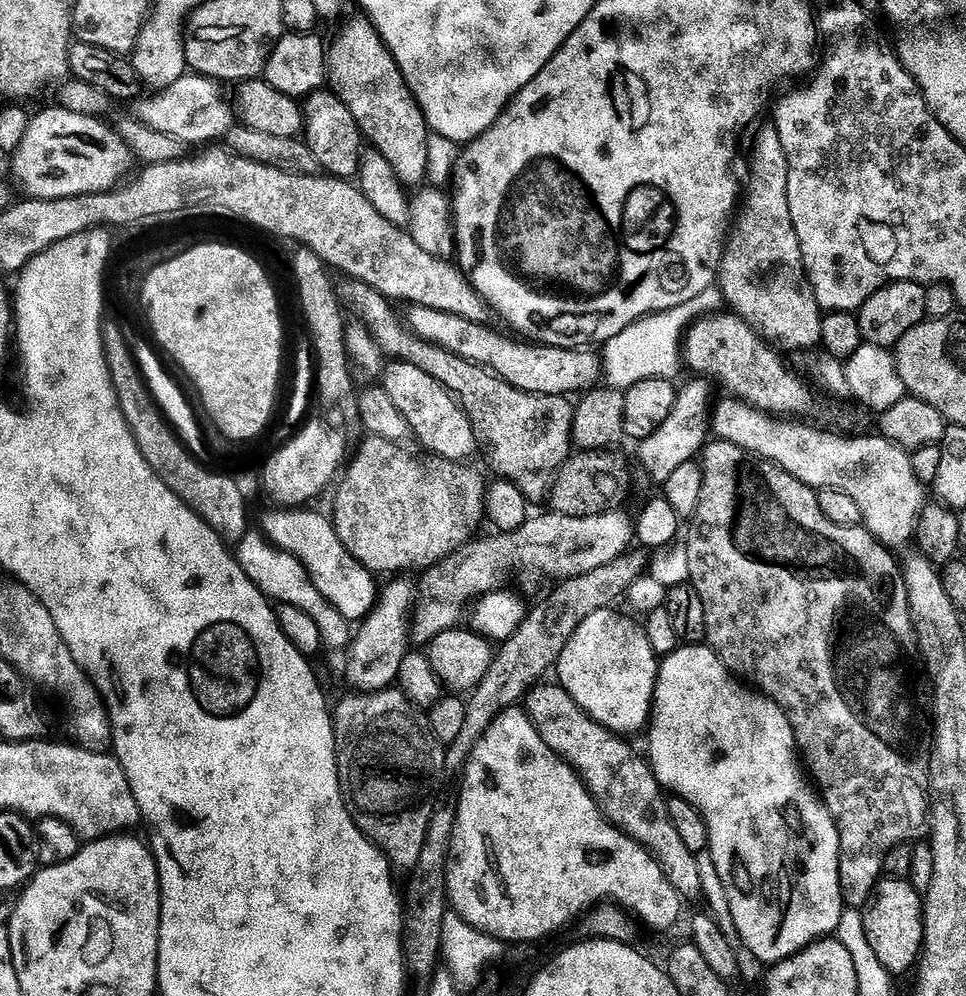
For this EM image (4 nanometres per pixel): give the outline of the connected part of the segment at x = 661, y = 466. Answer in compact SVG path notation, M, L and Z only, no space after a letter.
M695 377L687 386L681 385L677 391L674 409L669 418L655 431L650 438L639 443L638 456L647 472L657 481L663 484L670 478L680 465L695 459L705 448L710 438L712 408L708 398L711 384L703 377Z

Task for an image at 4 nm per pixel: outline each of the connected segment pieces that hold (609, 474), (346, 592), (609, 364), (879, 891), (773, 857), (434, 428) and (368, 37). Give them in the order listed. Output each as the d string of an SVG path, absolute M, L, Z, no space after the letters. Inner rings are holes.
M580 450L569 456L568 461L560 467L556 479L552 482L550 489L551 511L561 512L563 516L586 518L592 509L600 510L605 506L623 505L629 499L630 493L618 490L618 486L620 486L618 474L626 476L626 472L634 472L634 468L622 453L616 451L620 450Z
M272 510L262 524L264 535L276 546L302 565L303 571L306 570L307 579L322 594L322 598L334 605L338 610L338 614L342 614L345 620L349 622L363 621L373 607L375 597L378 592L378 584L376 588L377 577L369 572L367 568L363 568L349 552L344 549L342 542L336 537L336 530L333 521L327 515L324 516L320 512L304 512L308 510Z
M713 286L682 306L658 312L654 316L645 316L626 326L622 334L603 345L602 372L607 383L616 389L627 390L650 378L675 381L680 372L680 364L682 368L682 345L685 343L686 333L701 318L719 313L723 304L724 295L719 287Z
M908 878L881 879L864 915L865 936L874 957L893 977L917 967L924 946L924 901Z
M685 644L663 657L659 661L659 672L656 680L655 700L652 703L650 727L648 732L647 759L652 766L652 773L661 789L675 794L681 800L688 800L700 811L706 822L708 831L708 852L713 856L714 867L718 870L725 896L728 899L727 915L732 916L732 924L740 935L740 944L758 958L761 965L771 966L780 964L786 958L790 958L796 952L801 952L813 941L828 938L837 931L846 905L840 893L840 843L838 842L838 830L832 821L823 799L817 798L818 792L810 783L805 769L802 767L801 757L798 755L794 730L786 718L786 714L780 709L769 696L765 696L759 690L753 690L745 686L737 677L729 672L720 659L712 652L712 649L701 644ZM764 800L800 800L793 808L768 808Z
M399 362L387 366L389 368L384 372L382 387L410 431L429 448L432 456L440 456L444 460L467 461L468 455L477 451L478 441L470 426L470 418L466 418L456 399L438 381L430 378L430 374L418 370L418 366Z
M348 20L340 28L340 33L333 38L332 44L327 45L326 55L328 57L327 83L331 91L340 97L340 101L350 110L350 114L356 120L363 139L368 140L373 149L390 162L394 174L405 186L420 186L425 183L424 175L428 172L428 136L430 129L424 120L422 110L418 102L412 96L408 83L404 81L404 75L400 73L400 67L394 62L390 50L384 44L383 38L376 32L371 20Z

